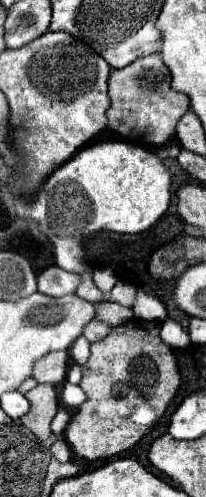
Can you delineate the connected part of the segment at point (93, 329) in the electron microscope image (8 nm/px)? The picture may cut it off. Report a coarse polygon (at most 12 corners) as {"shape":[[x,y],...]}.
{"shape":[[98,317],[84,327],[84,337],[90,343],[104,339],[112,325]]}

